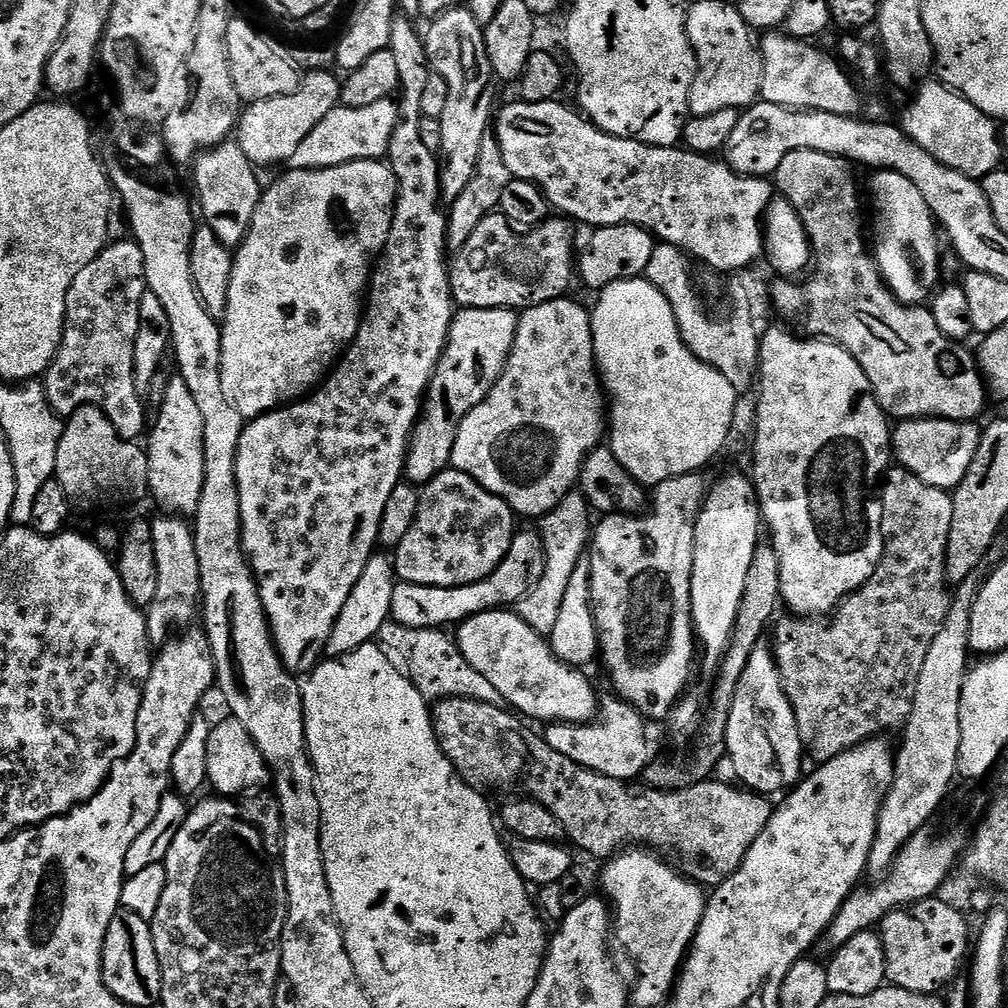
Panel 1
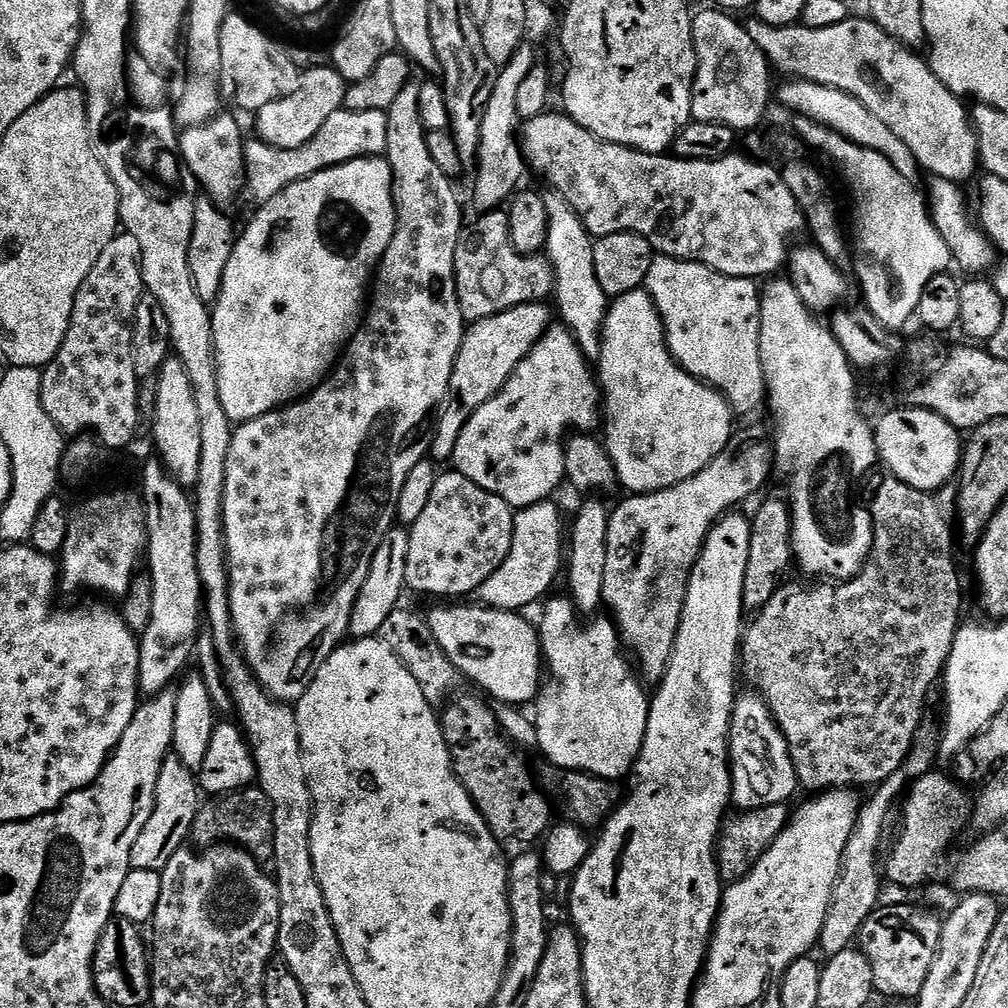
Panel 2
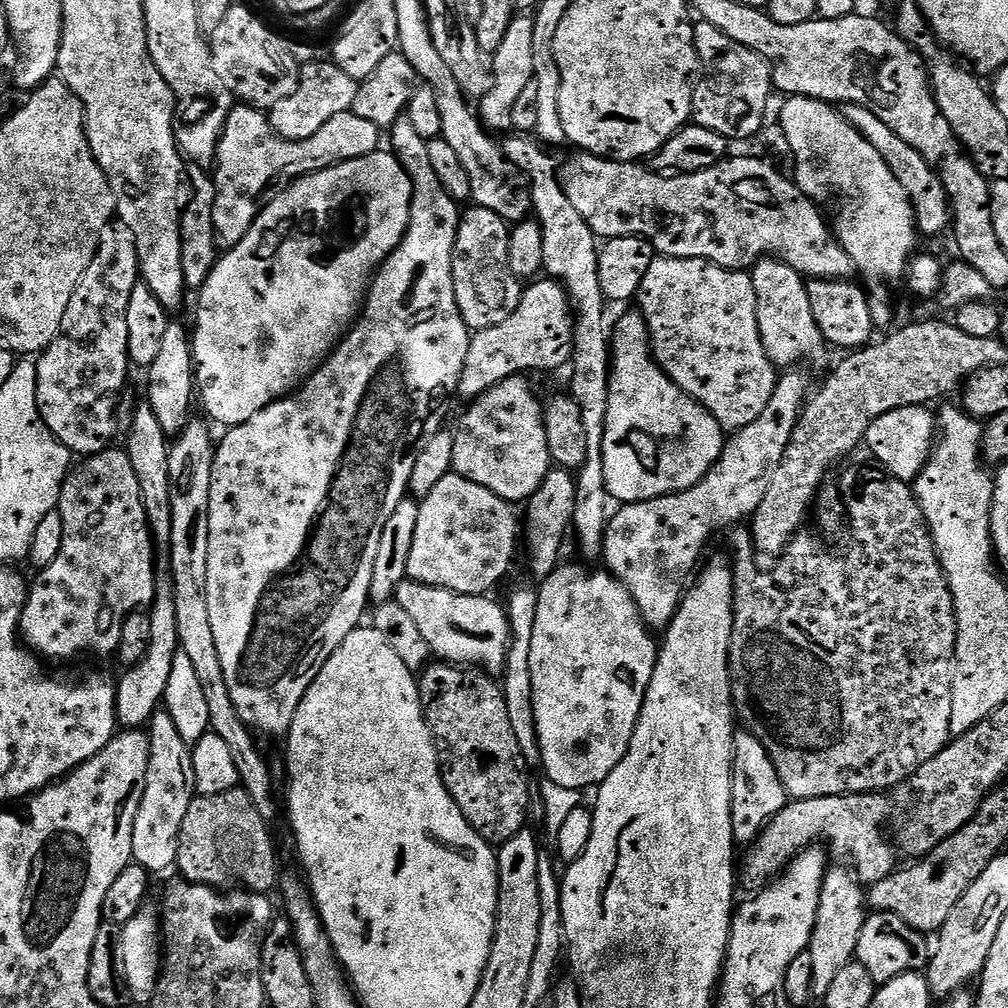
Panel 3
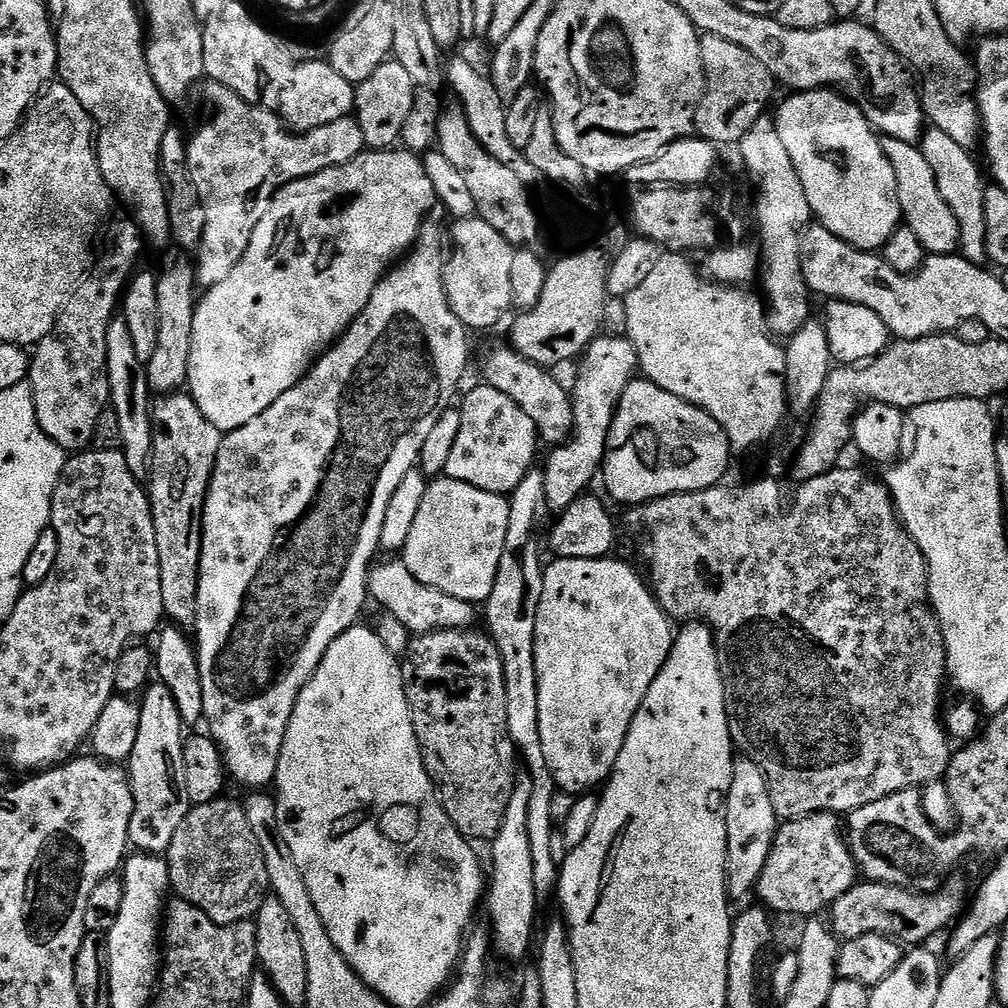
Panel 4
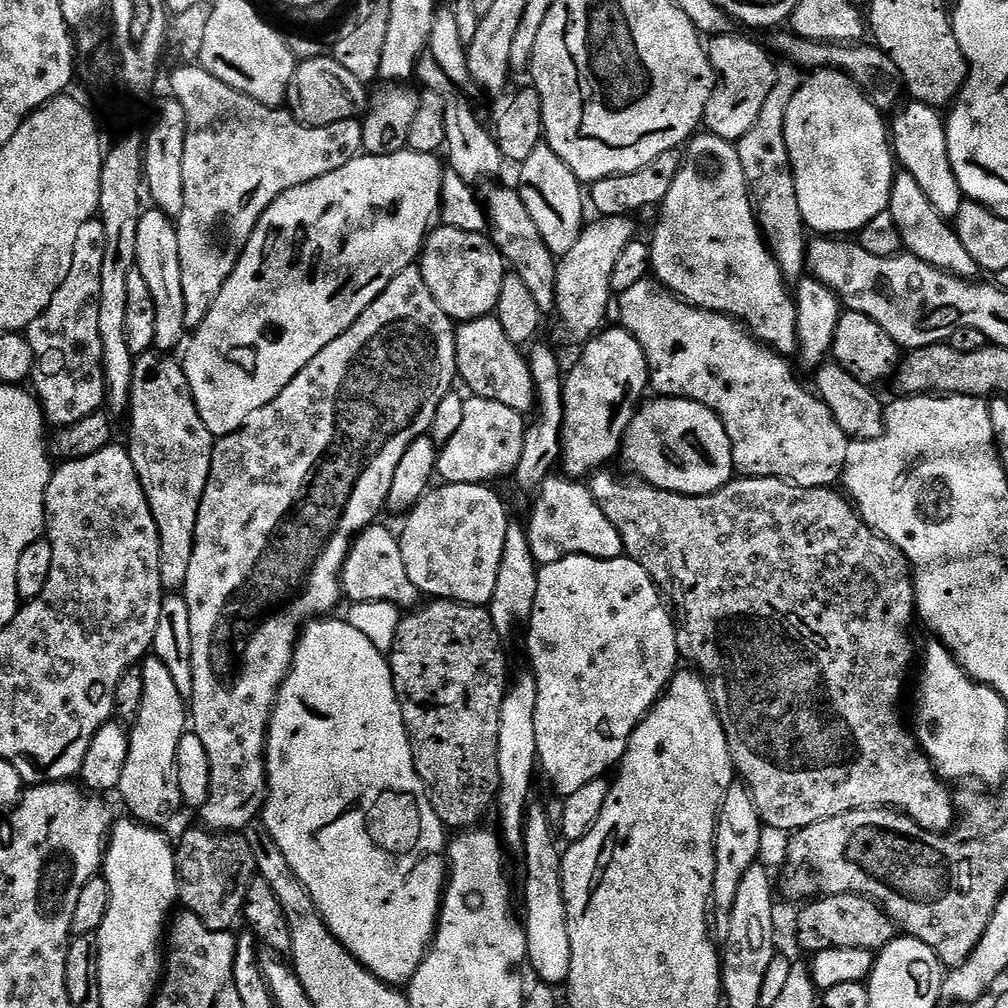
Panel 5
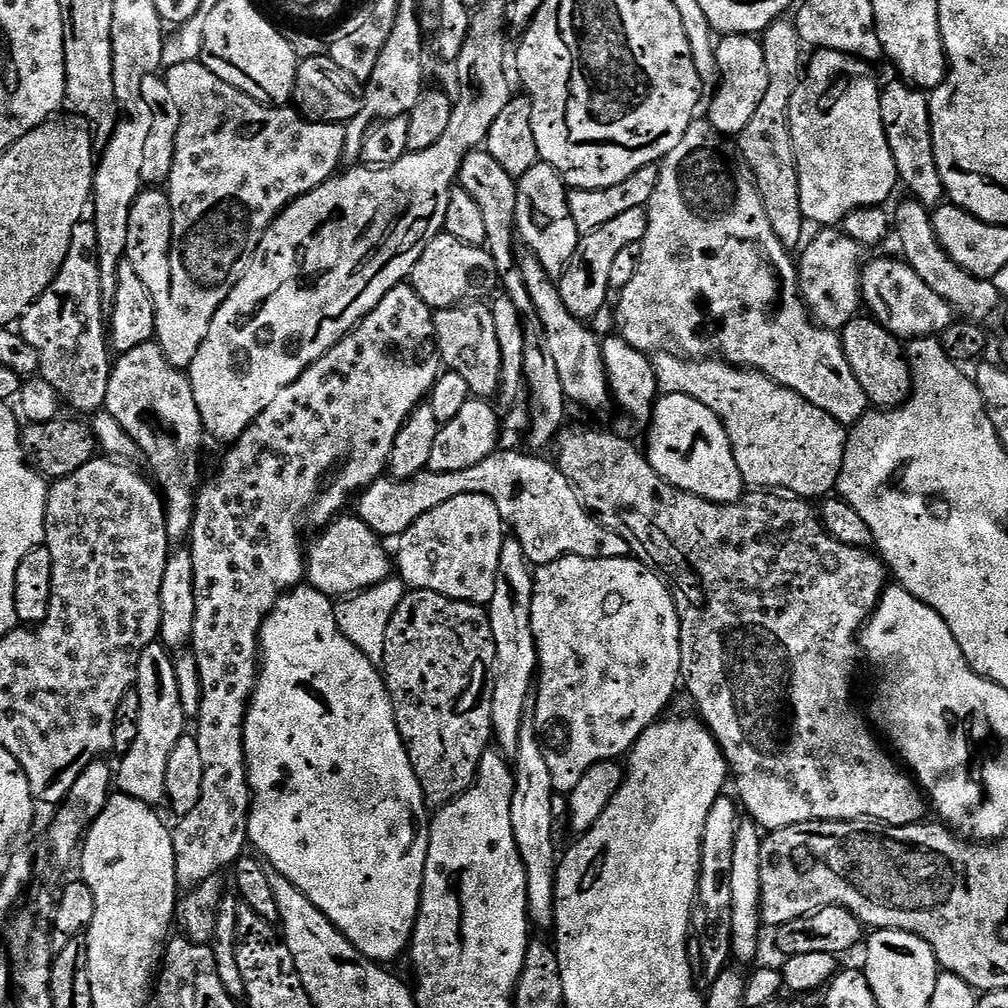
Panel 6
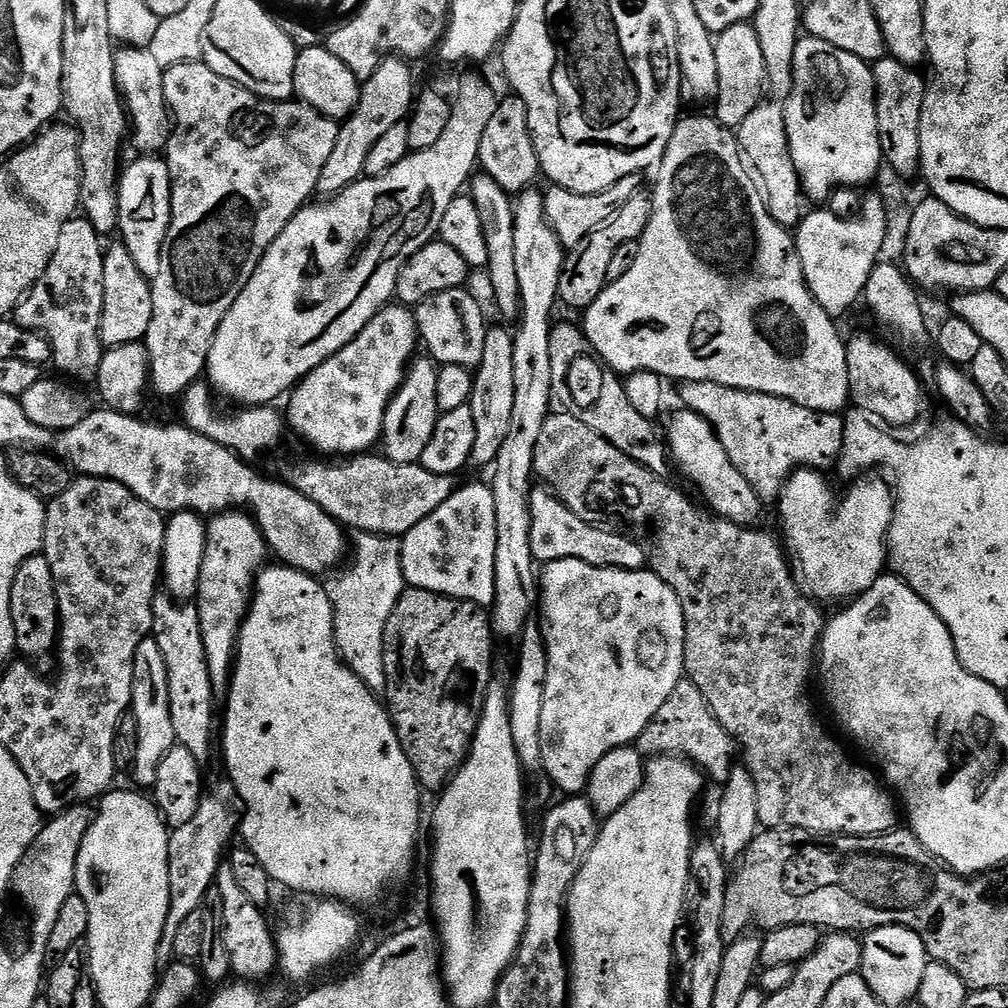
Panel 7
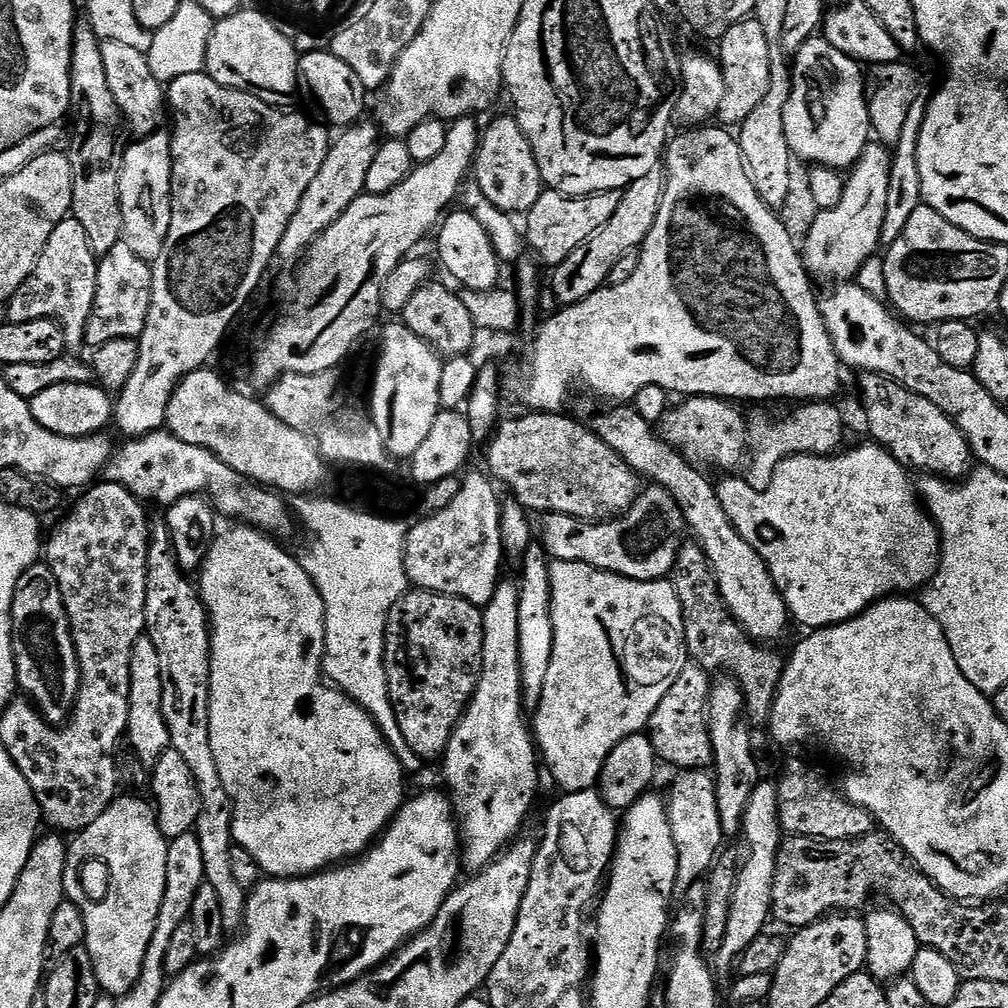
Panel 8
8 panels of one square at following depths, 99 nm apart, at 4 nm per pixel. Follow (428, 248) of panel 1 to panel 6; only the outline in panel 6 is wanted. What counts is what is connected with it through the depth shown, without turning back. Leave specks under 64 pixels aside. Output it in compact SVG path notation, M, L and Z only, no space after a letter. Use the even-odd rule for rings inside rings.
M405 282L394 286L382 302L370 313L365 320L361 320L348 335L328 351L318 362L314 362L297 380L258 418L244 431L237 440L231 441L228 453L224 456L224 461L220 464L220 469L216 472L216 477L212 481L205 483L201 487L196 498L196 513L192 523L192 535L190 537L190 551L194 562L194 634L190 645L191 655L195 656L198 662L198 674L202 682L202 706L200 713L194 718L194 735L198 742L198 751L202 757L202 798L198 798L198 806L190 810L190 814L179 817L172 828L172 845L174 846L174 862L176 863L176 887L181 893L187 894L195 892L200 883L209 880L211 876L223 873L223 868L231 869L241 856L245 855L249 847L248 839L248 813L252 810L252 787L248 785L248 767L246 766L246 754L244 753L244 719L248 714L248 706L252 703L252 694L256 690L256 681L260 674L262 663L262 653L260 651L260 631L264 625L264 620L271 614L276 606L276 601L286 592L292 591L305 579L306 576L306 548L300 545L300 528L316 528L323 530L337 519L345 511L348 499L369 488L373 482L381 479L389 467L394 442L408 419L412 417L412 412L431 397L432 388L436 385L442 371L442 361L440 350L436 345L436 330L432 317L433 309L418 298L418 294L412 289L411 283Z

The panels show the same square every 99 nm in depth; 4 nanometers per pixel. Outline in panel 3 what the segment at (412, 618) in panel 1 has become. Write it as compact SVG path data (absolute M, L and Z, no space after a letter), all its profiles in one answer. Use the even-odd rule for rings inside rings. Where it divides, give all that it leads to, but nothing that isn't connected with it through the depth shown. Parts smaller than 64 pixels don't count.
M553 467L546 474L542 486L526 502L528 508L528 568L537 581L544 580L555 568L560 567L564 539L569 539L574 518L575 475L567 468Z

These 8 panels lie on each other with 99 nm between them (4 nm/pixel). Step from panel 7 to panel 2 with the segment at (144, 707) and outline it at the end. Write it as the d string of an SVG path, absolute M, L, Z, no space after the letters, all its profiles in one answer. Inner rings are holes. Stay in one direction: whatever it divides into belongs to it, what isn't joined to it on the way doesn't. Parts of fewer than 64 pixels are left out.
M174 754L162 762L162 770L158 774L158 786L154 798L154 810L150 814L150 822L142 826L142 834L138 834L138 842L134 842L134 850L130 850L130 862L138 870L154 870L160 872L168 865L170 858L189 839L192 823L200 811L202 793L198 787L197 777Z

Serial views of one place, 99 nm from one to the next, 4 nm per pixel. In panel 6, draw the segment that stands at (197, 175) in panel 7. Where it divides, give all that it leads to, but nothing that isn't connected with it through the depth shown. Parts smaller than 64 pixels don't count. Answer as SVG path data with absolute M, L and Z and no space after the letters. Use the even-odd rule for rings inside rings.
M182 62L182 66L174 66L167 69L166 79L170 86L170 95L178 106L182 114L182 122L178 130L176 139L176 154L174 156L174 170L170 172L170 178L166 185L168 201L172 207L172 249L170 250L170 302L166 310L161 311L156 318L155 343L159 344L162 354L166 354L173 366L178 369L186 370L194 362L198 355L198 350L202 342L206 342L206 334L210 334L210 322L214 322L214 314L226 302L230 290L242 282L246 270L252 261L252 255L258 250L266 230L276 221L277 216L293 204L300 196L312 192L318 186L325 184L337 175L344 158L344 147L346 146L346 127L343 124L322 124L318 120L309 120L300 115L299 111L292 106L269 106L260 104L254 98L250 98L242 90L230 86L230 82L222 82L218 74L214 74L203 62Z

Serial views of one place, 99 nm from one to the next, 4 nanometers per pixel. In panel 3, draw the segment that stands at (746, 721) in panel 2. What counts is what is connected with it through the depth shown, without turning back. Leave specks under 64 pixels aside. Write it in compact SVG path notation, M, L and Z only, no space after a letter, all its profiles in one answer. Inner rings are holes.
M748 730L737 731L735 737L732 751L732 829L737 845L747 846L755 842L774 814L788 804L790 797L764 743Z

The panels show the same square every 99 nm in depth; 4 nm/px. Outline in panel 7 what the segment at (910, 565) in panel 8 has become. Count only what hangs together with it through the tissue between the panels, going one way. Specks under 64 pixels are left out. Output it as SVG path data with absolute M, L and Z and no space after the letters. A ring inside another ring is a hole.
M680 410L666 428L666 443L673 465L680 467L680 472L704 495L703 503L721 520L733 520L736 524L752 526L760 516L762 501L754 494L750 482L738 474L736 467L730 462L730 454L716 437L716 432L697 412ZM802 468L793 472L786 485L788 496L788 512L780 516L780 524L784 527L783 539L786 541L786 552L790 557L792 574L796 578L800 589L811 600L821 605L836 604L839 600L851 602L861 596L879 576L886 572L886 541L888 527L892 524L892 510L894 507L894 492L887 479L879 480L879 475L868 474L857 479L852 488L841 500L836 500L832 488L823 480L819 471Z

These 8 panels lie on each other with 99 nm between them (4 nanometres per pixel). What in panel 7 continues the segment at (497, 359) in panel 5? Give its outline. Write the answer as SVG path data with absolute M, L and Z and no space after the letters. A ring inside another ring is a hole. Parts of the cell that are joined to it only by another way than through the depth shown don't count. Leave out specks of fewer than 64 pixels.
M467 287L446 290L428 296L415 305L416 328L420 331L420 339L423 347L428 347L427 355L437 365L462 366L469 370L480 367L490 324L484 321L483 306L468 291Z

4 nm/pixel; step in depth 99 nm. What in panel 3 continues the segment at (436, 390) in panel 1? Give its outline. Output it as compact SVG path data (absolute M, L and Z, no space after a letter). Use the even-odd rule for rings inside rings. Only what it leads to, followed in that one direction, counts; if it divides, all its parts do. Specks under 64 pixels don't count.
M540 278L529 283L521 291L518 306L506 322L471 333L466 366L462 366L459 399L464 399L464 402L477 400L482 393L489 392L494 385L512 376L548 372L563 364L565 367L572 358L573 323L574 309L563 284L551 278Z

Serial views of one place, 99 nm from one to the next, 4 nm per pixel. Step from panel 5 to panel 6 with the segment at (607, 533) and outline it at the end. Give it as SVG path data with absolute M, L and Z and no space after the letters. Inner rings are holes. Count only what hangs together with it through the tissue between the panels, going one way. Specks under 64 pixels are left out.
M497 450L491 456L482 458L482 462L478 462L478 466L466 466L466 470L454 470L453 472L433 472L425 470L419 472L416 476L410 477L409 480L397 480L395 478L381 478L373 482L369 488L365 488L359 493L358 501L360 500L360 509L358 515L362 522L366 522L366 526L370 526L370 530L374 530L376 535L381 538L399 538L399 536L410 526L414 526L414 522L418 522L418 518L422 518L426 514L430 514L430 510L438 510L438 506L442 506L446 502L450 502L454 498L462 498L462 494L482 494L486 498L490 498L490 502L494 502L494 506L498 506L498 514L504 519L505 525L514 531L514 538L522 546L524 556L528 559L529 565L539 566L541 564L549 564L555 560L560 560L564 556L577 556L578 558L586 558L587 560L609 560L610 558L625 558L629 555L628 543L623 540L618 534L614 534L609 528L605 528L587 508L580 502L580 495L574 490L574 486L562 474L562 470L551 459L543 460L545 457L540 454L527 454L523 456L520 452L503 452Z

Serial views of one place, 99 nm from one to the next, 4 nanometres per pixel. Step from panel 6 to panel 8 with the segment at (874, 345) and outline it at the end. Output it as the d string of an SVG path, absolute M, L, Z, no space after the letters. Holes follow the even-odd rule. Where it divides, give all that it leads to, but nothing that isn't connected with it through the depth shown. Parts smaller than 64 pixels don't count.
M865 372L859 377L860 400L864 403L864 416L869 420L868 428L872 431L871 439L885 448L905 469L917 468L920 474L931 474L953 482L967 477L974 467L972 448L967 438L958 430L958 426L930 398L922 398L922 394L914 394L906 386L896 380L877 372Z

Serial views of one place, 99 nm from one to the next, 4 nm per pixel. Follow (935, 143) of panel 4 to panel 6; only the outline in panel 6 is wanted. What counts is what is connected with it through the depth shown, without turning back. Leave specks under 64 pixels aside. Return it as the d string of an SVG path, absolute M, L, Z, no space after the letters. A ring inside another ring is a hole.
M897 81L886 84L880 96L887 141L890 142L891 153L894 154L899 181L903 187L905 184L911 191L909 193L924 207L932 210L943 203L946 193L941 175L938 174L927 95L905 81Z

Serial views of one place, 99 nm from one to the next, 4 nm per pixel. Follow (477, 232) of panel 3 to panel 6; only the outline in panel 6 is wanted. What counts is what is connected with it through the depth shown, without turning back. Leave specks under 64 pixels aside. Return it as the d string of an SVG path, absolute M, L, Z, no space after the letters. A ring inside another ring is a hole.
M445 231L422 249L422 258L418 258L410 277L412 289L418 298L422 298L422 302L433 310L483 301L497 291L501 280L502 273L494 266L494 258L487 247L458 242L458 238Z

